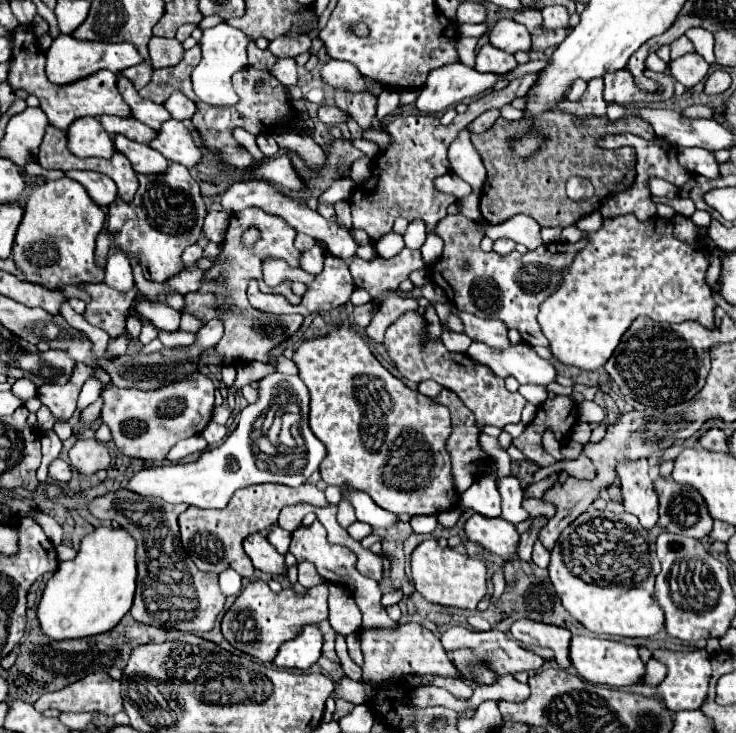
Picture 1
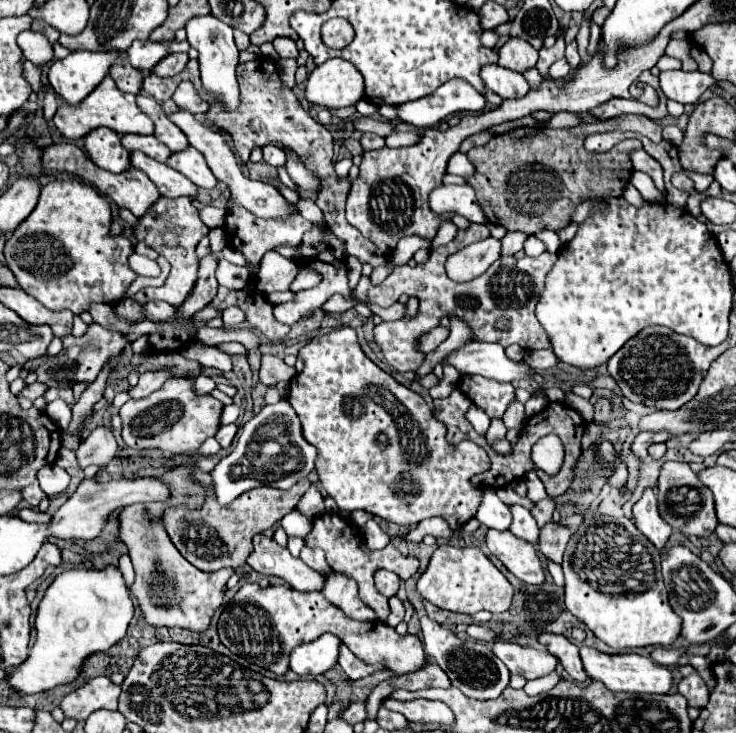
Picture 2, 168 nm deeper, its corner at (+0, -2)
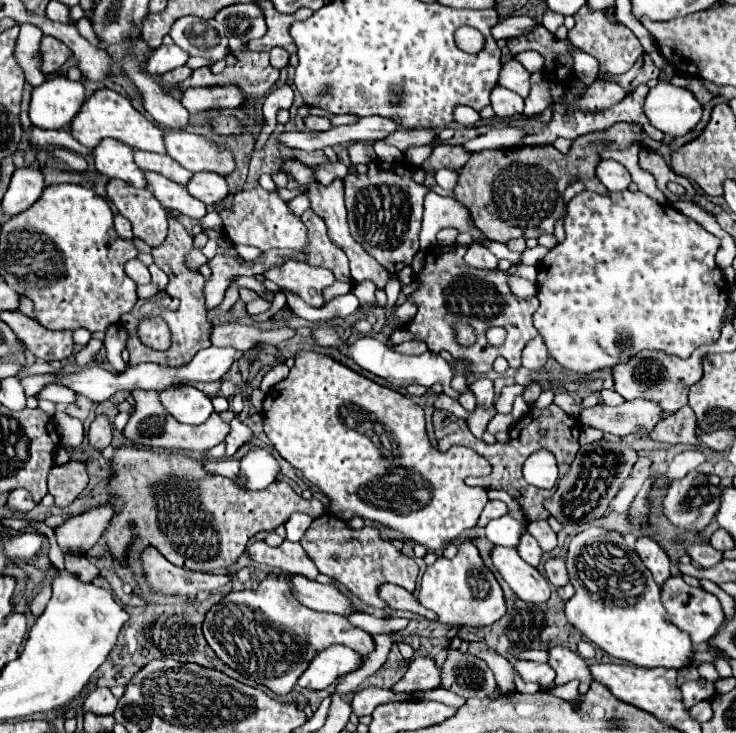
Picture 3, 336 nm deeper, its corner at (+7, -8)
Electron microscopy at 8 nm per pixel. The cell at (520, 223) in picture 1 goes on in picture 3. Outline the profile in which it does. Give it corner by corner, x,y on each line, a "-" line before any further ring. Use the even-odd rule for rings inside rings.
535,246
533,250
525,250
523,252
523,264
537,266
541,262
541,256
545,256
545,252
549,252
545,246

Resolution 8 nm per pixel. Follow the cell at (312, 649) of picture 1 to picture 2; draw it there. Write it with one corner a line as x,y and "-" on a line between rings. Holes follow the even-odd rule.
322,634
314,642
296,646
290,652
290,670
300,676
328,672
338,660
338,644
338,636

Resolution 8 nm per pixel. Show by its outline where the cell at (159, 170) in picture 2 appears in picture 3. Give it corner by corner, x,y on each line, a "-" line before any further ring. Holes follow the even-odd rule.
147,172
147,186
155,192
155,198
165,206
165,208
173,208
179,210
181,214
189,216
189,218
203,218
207,214
207,206
193,198
187,188
181,188
179,184
173,184
171,180
167,180
161,174
155,172

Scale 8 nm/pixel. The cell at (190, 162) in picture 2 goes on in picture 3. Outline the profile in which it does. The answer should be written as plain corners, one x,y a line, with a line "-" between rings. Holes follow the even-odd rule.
197,172
193,180
187,184
187,190
201,202
217,206
221,204
231,192
223,176
217,176
213,172

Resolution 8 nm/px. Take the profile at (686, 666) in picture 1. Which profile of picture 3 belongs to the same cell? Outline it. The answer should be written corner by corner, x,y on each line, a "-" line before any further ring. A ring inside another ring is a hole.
685,682
681,686
681,692
683,692
683,700
687,708
703,700
713,700
713,696
717,694
713,682

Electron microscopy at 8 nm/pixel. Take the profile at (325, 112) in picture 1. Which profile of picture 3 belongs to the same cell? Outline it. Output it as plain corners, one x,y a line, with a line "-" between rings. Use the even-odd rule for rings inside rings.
395,130
385,142
391,146
397,146
399,150
407,150
411,146
433,144
437,138
439,134
435,130

